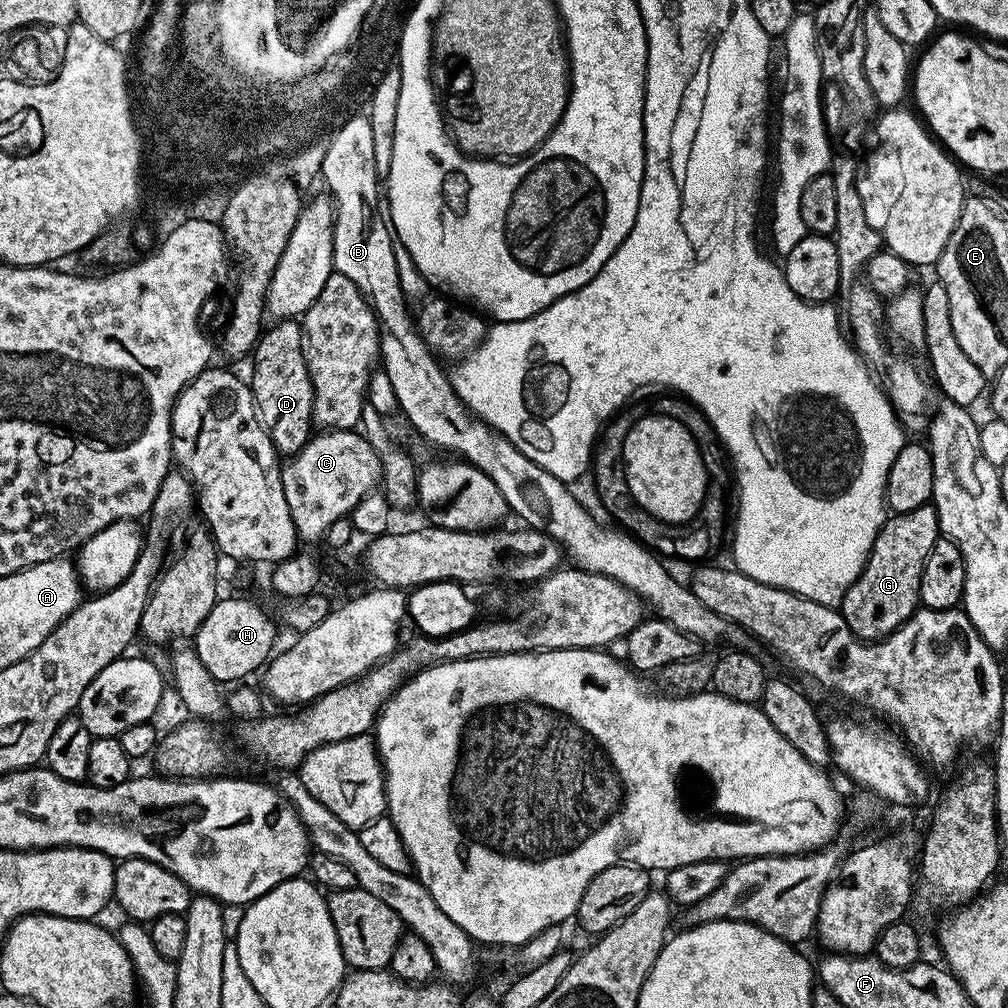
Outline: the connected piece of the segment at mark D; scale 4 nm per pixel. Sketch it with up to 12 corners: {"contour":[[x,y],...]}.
{"contour":[[281,320],[251,353],[250,387],[281,457],[314,432],[304,329]]}

